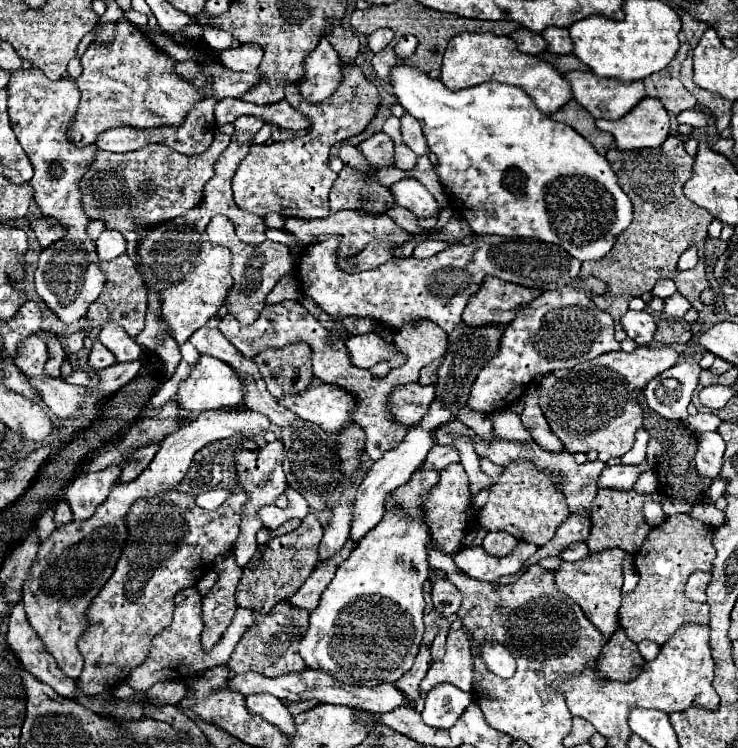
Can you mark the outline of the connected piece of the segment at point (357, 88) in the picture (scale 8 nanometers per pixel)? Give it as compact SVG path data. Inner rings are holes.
M342 63L344 79L336 89L332 99L324 99L324 103L304 103L300 95L296 95L296 83L286 83L286 99L292 107L302 111L312 119L312 127L306 135L300 135L286 149L288 151L272 151L272 145L252 145L250 153L238 165L238 171L232 179L234 201L240 209L256 213L264 217L266 213L278 213L282 217L302 217L302 219L320 219L330 215L328 193L336 179L336 173L328 167L330 147L342 139L354 137L362 133L368 123L374 119L380 95L372 81L368 81L362 69L356 63Z

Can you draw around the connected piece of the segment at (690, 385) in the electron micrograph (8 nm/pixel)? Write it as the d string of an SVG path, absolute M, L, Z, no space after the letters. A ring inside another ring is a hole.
M686 361L676 363L668 371L662 371L644 389L648 407L666 419L684 421L688 417L686 407L690 405L692 393L698 385L700 371L700 365Z

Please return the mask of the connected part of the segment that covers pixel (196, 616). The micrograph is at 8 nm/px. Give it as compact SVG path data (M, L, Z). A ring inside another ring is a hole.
M188 587L184 591L180 591L176 595L176 615L174 621L170 623L170 627L166 627L164 631L160 631L154 639L152 639L152 649L148 653L148 659L136 667L130 675L128 675L128 683L136 693L146 693L154 683L164 681L164 679L178 679L178 681L186 681L190 677L194 677L192 673L202 673L204 669L210 669L214 665L226 663L236 647L236 643L240 641L240 637L248 631L248 627L254 625L254 613L250 609L238 609L232 621L232 627L226 629L224 637L218 641L218 645L214 645L214 649L210 653L202 651L200 645L200 633L202 633L202 595L198 593L196 587Z

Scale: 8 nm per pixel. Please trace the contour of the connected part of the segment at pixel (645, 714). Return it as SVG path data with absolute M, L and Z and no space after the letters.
M632 709L628 715L628 725L632 731L674 731L668 715L656 709Z

